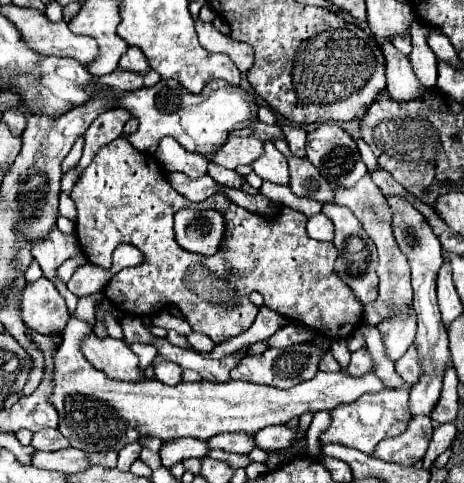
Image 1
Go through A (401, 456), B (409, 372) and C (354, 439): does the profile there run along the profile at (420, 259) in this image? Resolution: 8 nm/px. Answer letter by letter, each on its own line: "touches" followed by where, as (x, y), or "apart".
A: touches (420, 414)
B: touches (419, 364)
C: touches (408, 402)

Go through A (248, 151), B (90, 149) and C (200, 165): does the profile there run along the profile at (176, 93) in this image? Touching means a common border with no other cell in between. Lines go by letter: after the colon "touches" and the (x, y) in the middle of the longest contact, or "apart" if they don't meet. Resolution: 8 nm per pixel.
A: touches (219, 148)
B: touches (126, 109)
C: touches (181, 146)

